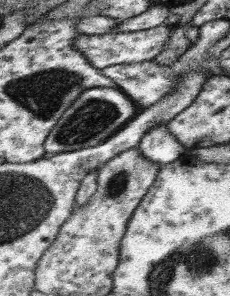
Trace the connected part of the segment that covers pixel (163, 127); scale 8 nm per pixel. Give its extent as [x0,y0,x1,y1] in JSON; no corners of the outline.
[137,122,186,167]

